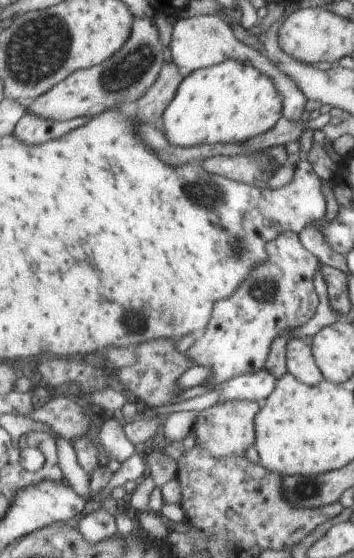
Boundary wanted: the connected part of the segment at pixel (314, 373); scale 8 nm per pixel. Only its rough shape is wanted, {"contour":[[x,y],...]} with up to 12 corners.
{"contour":[[294,338],[287,343],[287,369],[308,386],[323,374],[311,346]]}

